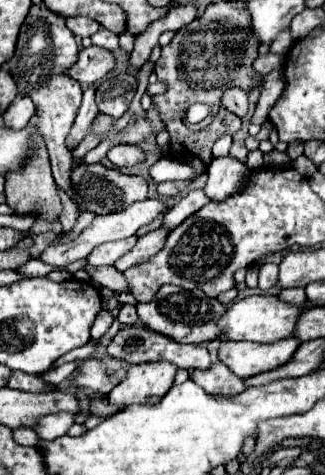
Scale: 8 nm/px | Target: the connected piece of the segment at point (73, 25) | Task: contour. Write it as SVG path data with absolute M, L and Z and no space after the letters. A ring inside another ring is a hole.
M69 17L67 27L77 37L91 37L101 25L97 21L93 21L93 19L89 19L89 17Z

